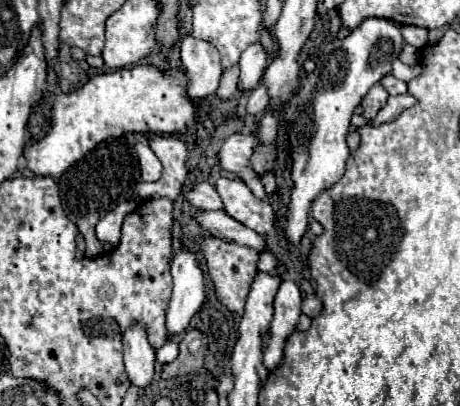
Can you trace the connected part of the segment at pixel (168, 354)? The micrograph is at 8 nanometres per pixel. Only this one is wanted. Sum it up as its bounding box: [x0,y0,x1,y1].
[156,339,180,363]

